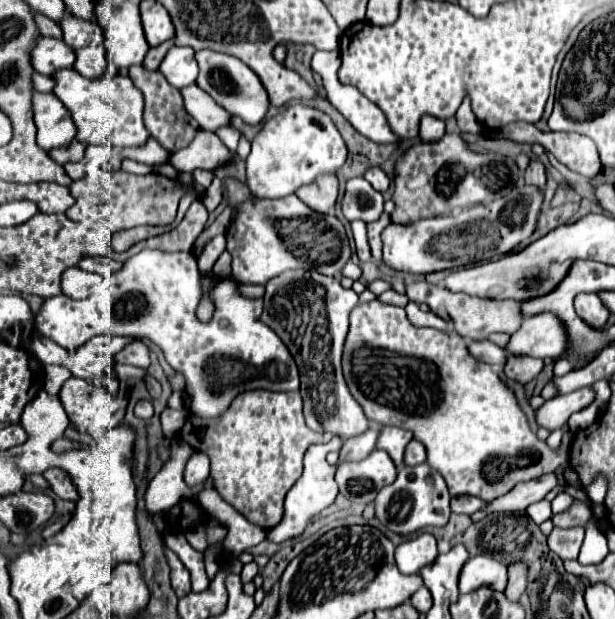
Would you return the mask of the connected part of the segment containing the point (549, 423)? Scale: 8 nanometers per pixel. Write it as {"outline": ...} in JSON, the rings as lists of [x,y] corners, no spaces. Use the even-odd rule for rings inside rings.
{"outline":[[[583,387],[583,389],[577,389],[577,391],[567,393],[567,395],[557,395],[557,397],[549,399],[549,401],[545,401],[537,409],[537,423],[541,427],[547,427],[549,431],[559,429],[559,427],[563,427],[567,423],[567,419],[575,411],[585,409],[593,401],[595,401],[593,387]]]}

